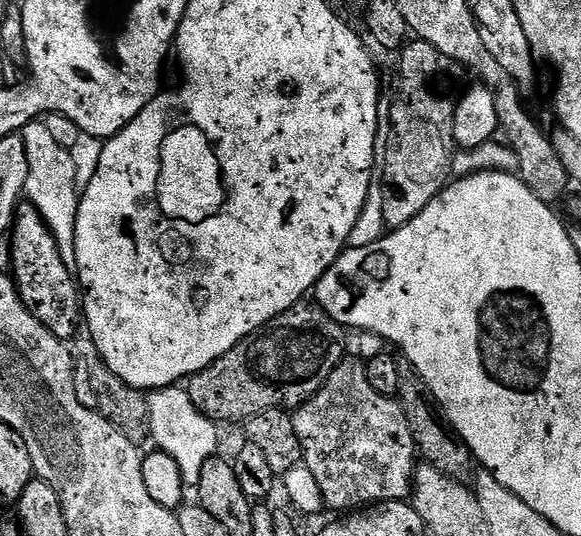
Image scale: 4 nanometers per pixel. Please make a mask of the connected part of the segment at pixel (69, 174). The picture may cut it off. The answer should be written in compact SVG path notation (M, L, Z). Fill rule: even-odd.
M33 121L23 128L22 138L29 155L29 180L26 181L26 199L46 221L56 239L62 257L69 265L76 262L74 237L76 218L80 209L81 192L78 186L77 165L72 152L58 145L44 121Z

